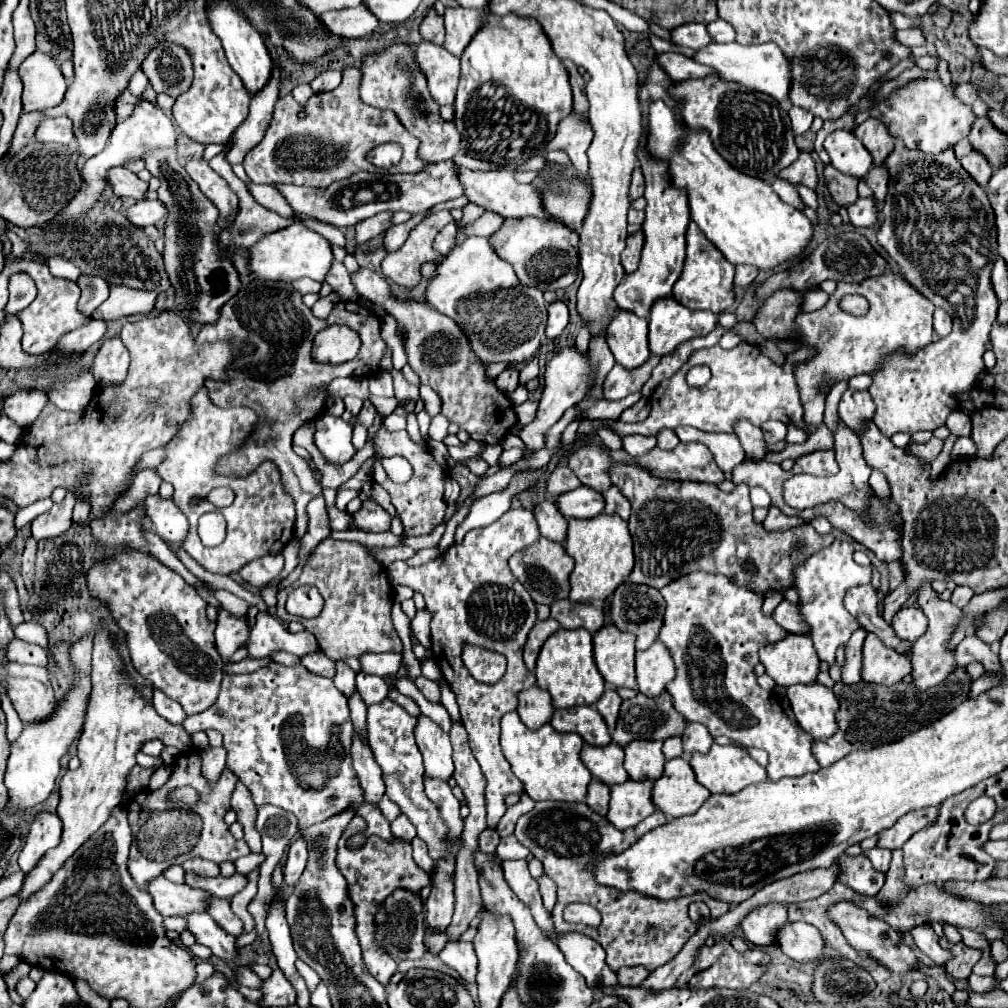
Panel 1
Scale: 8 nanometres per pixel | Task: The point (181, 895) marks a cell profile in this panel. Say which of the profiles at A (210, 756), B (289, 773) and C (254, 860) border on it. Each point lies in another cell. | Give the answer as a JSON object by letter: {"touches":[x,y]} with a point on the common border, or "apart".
{"A":"apart","B":"apart","C":"apart"}

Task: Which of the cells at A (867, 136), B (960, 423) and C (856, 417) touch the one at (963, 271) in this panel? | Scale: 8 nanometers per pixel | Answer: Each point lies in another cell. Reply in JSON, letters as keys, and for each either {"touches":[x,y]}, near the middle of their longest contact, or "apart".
{"A":{"touches":[891,153]},"B":{"touches":[949,415]},"C":{"touches":[873,402]}}

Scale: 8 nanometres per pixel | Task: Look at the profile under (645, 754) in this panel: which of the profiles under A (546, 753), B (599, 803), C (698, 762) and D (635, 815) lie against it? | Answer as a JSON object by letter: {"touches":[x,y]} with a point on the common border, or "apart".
{"A":"apart","B":"apart","C":"apart","D":{"touches":[641,780]}}

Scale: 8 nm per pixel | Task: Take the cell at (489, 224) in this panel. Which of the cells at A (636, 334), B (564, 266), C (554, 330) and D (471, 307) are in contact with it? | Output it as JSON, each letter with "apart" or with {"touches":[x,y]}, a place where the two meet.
{"A":"apart","B":{"touches":[497,229]},"C":"apart","D":{"touches":[478,236]}}

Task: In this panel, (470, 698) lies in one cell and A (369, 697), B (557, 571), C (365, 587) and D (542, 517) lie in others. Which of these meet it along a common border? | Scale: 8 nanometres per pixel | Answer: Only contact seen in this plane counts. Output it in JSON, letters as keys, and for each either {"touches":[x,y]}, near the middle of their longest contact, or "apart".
{"A":"apart","B":{"touches":[516,576]},"C":{"touches":[387,577]},"D":{"touches":[537,524]}}

